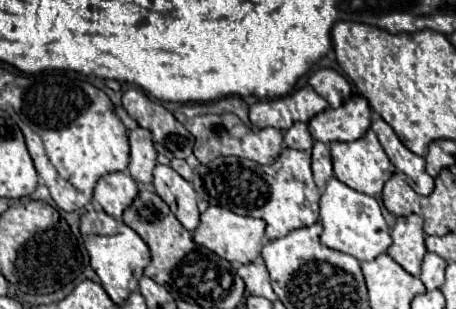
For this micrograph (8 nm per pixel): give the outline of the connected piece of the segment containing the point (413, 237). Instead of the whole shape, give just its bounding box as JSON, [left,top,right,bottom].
[388,215,426,275]

